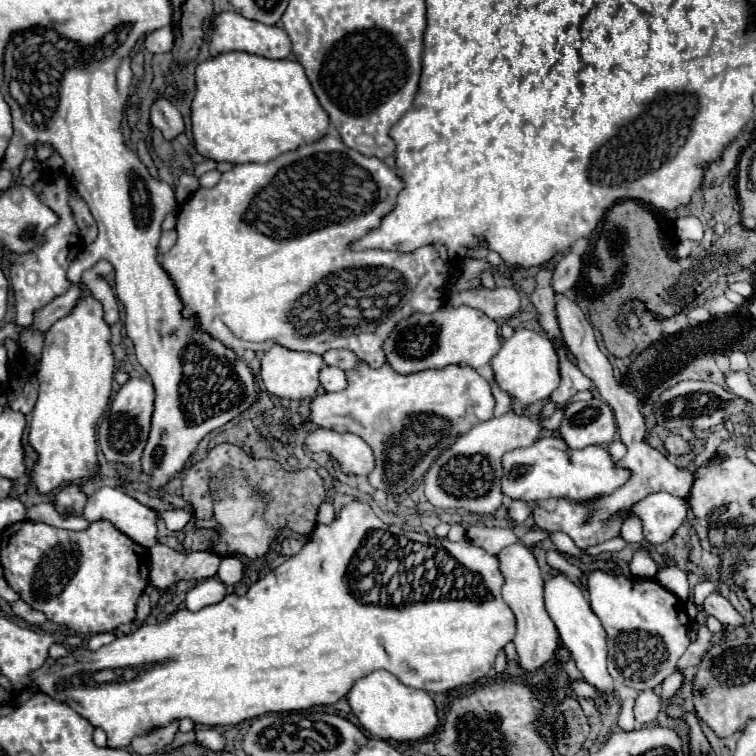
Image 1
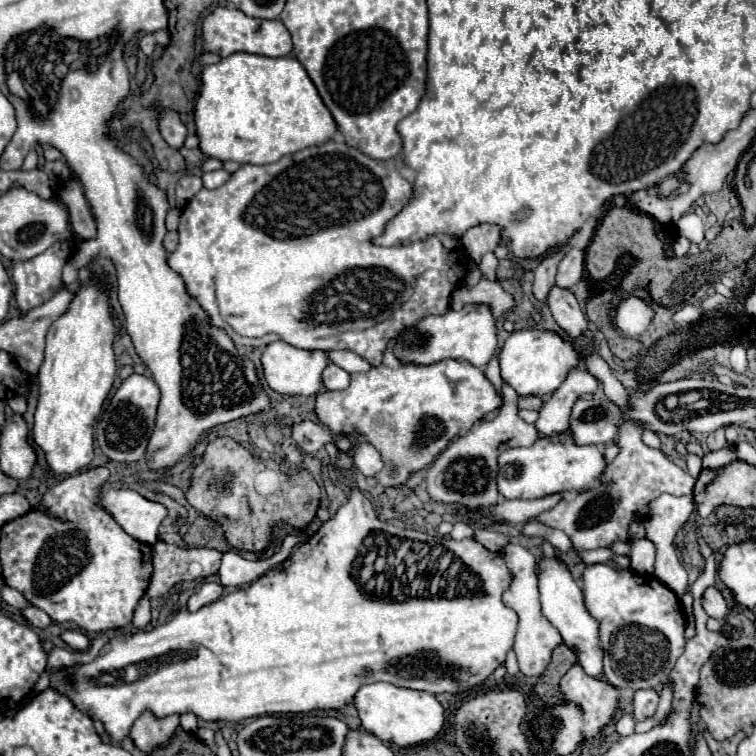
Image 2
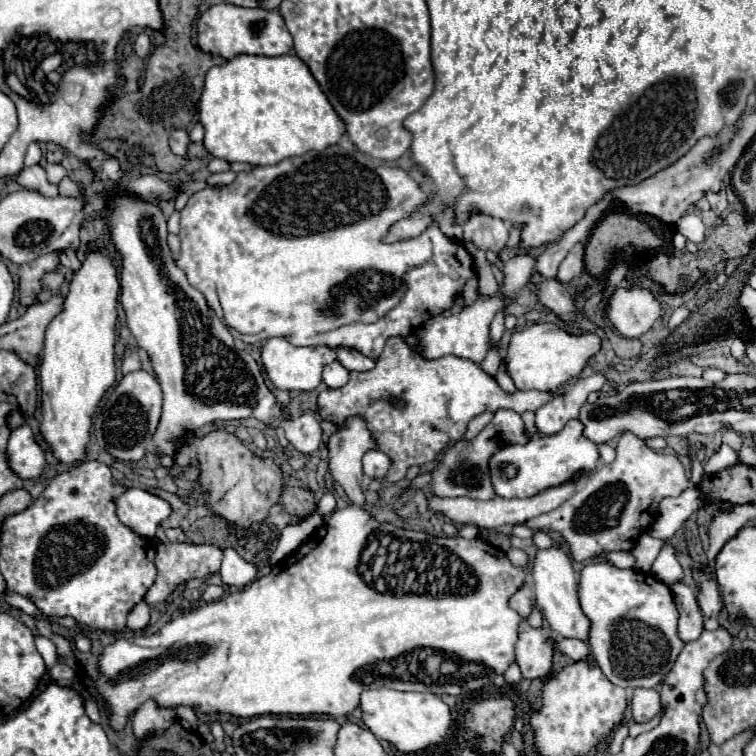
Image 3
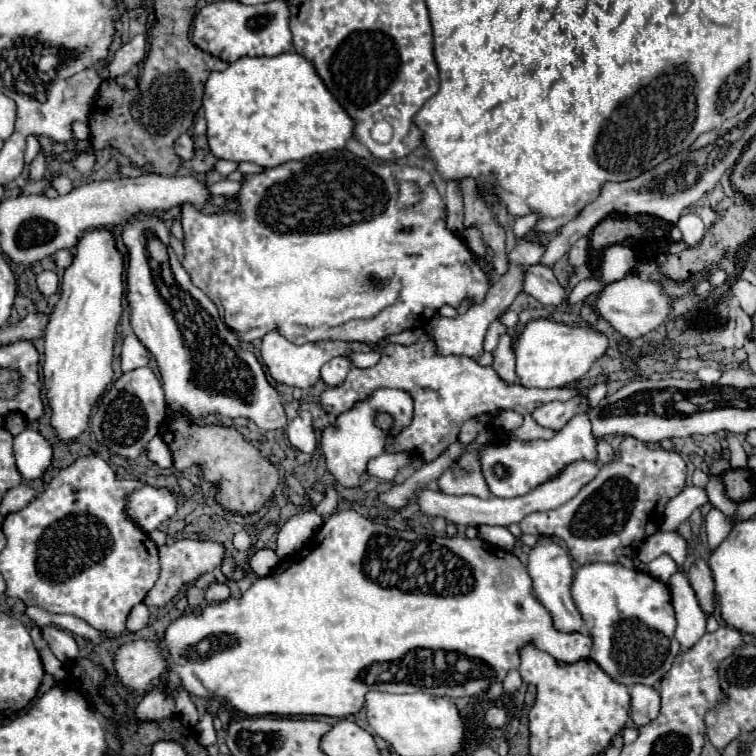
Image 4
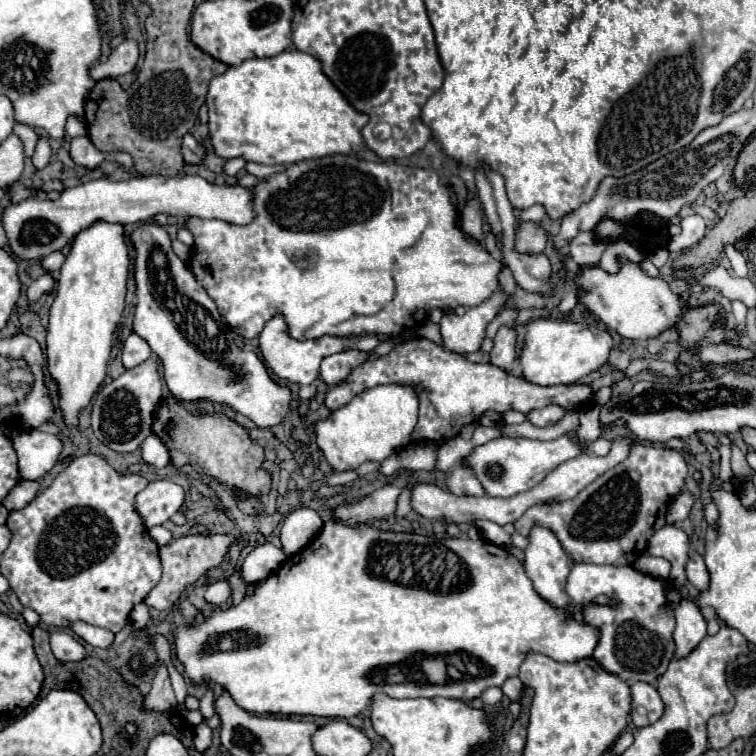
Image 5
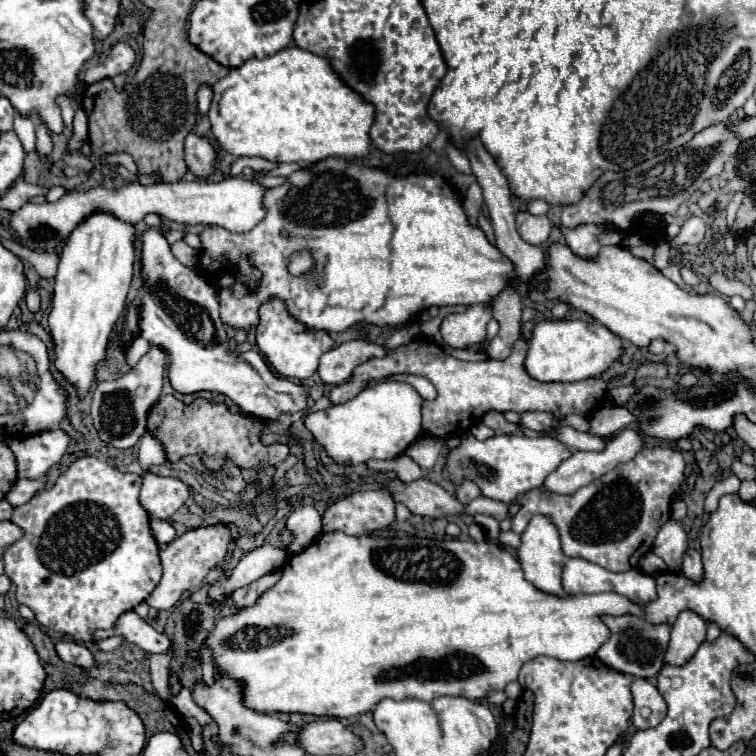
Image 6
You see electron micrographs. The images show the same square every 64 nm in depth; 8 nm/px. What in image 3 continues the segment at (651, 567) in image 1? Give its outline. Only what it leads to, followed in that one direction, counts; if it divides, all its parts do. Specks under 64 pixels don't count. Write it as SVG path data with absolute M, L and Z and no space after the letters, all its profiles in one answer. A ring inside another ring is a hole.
M644 534L640 536L640 540L636 540L636 548L632 548L632 556L636 558L636 568L640 572L648 572L652 562L656 560L656 556L660 554L660 550L670 544L666 540L660 540L660 538L654 538L650 534Z

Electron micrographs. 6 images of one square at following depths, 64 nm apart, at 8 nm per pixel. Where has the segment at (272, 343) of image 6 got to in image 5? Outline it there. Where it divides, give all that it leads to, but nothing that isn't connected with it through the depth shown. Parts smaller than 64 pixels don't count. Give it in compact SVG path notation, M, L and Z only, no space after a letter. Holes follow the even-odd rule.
M276 314L272 316L266 324L264 324L264 330L260 332L258 336L258 342L260 342L260 350L262 350L262 356L266 360L266 364L272 368L272 372L278 376L278 378L284 378L288 382L296 382L296 384L310 384L312 380L318 378L318 368L320 368L320 360L324 356L330 356L330 354L336 354L340 350L346 350L346 348L360 348L360 350L374 350L380 340L376 336L362 336L358 338L356 342L350 342L350 340L344 340L344 338L336 338L336 336L320 336L316 340L296 340L288 334L288 324L286 320Z

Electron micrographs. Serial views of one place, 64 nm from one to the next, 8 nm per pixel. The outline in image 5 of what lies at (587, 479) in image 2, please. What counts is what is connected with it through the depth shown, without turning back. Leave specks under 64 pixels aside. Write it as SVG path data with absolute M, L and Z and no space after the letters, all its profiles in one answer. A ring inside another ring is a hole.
M592 406L580 412L580 428L578 428L578 438L582 442L590 442L602 436L606 432L606 426L600 422L600 408L602 406ZM500 436L496 440L490 440L482 446L476 446L464 460L468 468L474 470L476 478L484 486L488 496L500 496L510 498L520 492L532 490L536 484L540 484L548 472L552 472L562 462L578 456L582 452L582 446L572 442L568 436L560 436L558 440L542 442L542 440L530 440L530 438L508 438Z

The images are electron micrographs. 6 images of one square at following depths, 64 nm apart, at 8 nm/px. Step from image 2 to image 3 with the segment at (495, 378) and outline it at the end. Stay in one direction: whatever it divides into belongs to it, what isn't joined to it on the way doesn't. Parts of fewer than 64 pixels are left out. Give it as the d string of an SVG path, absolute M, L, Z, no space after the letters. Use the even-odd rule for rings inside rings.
M491 349L485 359L483 360L483 370L488 372L491 376L496 376L496 372L500 362L502 361L502 357L497 349Z

